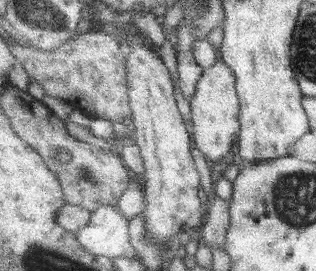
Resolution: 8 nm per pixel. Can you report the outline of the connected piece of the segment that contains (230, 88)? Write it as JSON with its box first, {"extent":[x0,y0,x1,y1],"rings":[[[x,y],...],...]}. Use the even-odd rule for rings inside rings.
{"extent":[191,56,242,161],"rings":[[[221,56],[216,64],[204,68],[204,76],[198,82],[198,91],[191,103],[193,123],[191,130],[194,145],[212,161],[220,161],[232,153],[232,145],[237,141],[242,131],[242,103],[237,87],[236,72]]]}

